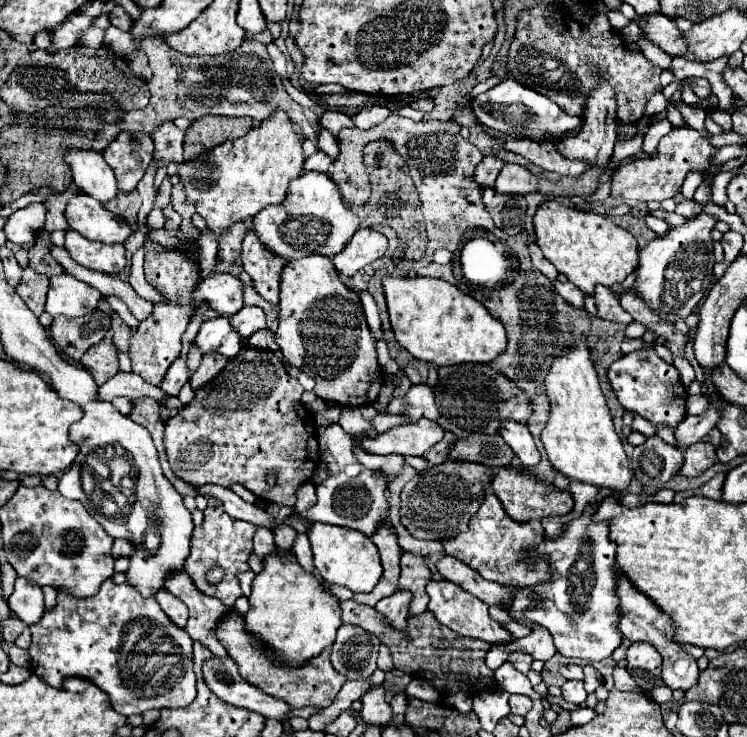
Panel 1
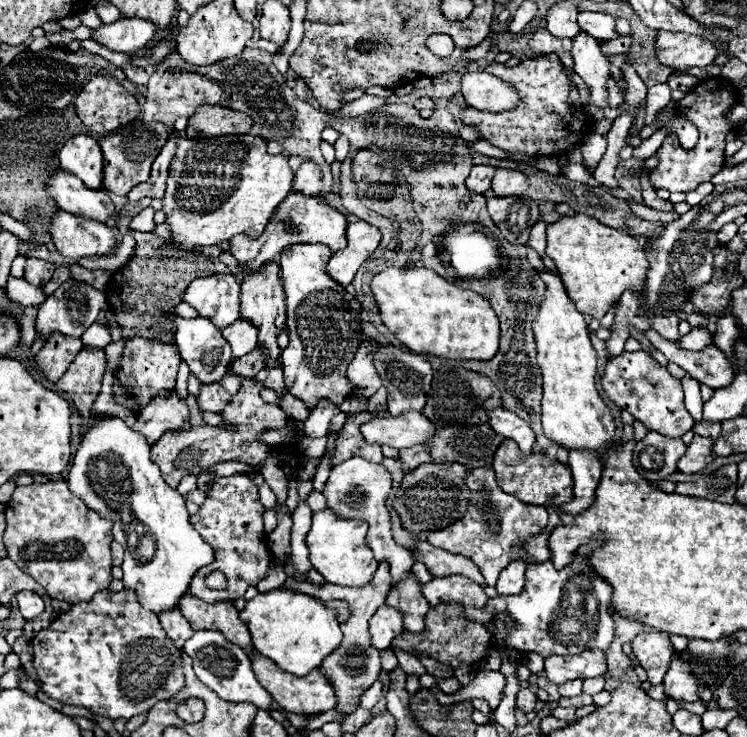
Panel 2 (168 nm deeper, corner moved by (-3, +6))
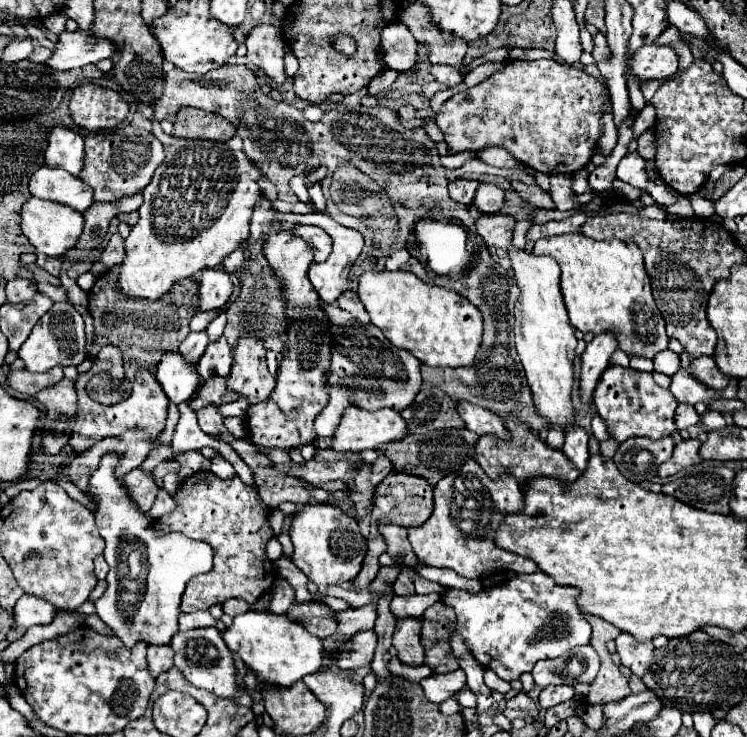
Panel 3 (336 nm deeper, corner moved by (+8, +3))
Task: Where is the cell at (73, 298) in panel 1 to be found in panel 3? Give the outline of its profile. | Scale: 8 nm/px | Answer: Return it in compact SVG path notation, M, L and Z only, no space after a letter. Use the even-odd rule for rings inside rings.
M58 301L52 305L52 309L40 317L40 321L34 325L30 337L24 341L24 345L18 349L18 357L26 363L28 371L44 373L54 365L80 365L86 357L84 349L86 337L84 337L84 321L82 315L74 309L68 301Z

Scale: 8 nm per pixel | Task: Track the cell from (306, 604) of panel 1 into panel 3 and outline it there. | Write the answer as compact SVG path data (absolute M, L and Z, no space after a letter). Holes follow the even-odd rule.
M248 611L244 615L234 617L234 623L224 633L224 641L230 647L230 651L238 653L240 659L250 669L254 669L254 673L258 675L260 681L272 681L274 685L280 685L280 687L290 687L292 683L300 681L304 675L320 671L322 661L324 661L324 645L322 645L320 637L306 631L306 627L302 623L290 619L288 615L276 615L272 611Z

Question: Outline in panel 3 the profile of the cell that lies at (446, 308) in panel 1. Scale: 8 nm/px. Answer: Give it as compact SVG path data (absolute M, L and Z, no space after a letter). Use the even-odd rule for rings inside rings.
M368 271L358 279L358 297L364 303L370 321L386 335L386 339L400 349L408 349L422 363L430 367L468 367L474 363L482 345L482 315L462 295L438 285L428 285L408 271Z

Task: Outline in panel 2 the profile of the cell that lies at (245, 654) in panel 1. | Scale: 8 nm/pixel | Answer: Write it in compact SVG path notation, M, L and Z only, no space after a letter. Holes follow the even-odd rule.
M261 654L251 656L251 660L253 660L253 672L255 672L257 680L261 682L261 686L287 712L295 712L295 714L303 714L303 716L313 716L313 714L321 714L321 712L333 710L337 706L337 698L335 698L333 686L327 682L327 678L319 670L313 670L309 674L309 678L297 678L293 674L283 672L277 664L273 664L269 658L265 658Z

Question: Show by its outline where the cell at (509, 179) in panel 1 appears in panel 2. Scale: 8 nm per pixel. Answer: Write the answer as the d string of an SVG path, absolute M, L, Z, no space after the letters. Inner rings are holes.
M499 168L493 176L493 182L491 182L491 190L499 198L523 196L527 186L529 186L529 182L527 182L527 176L523 172L507 170L507 168Z

